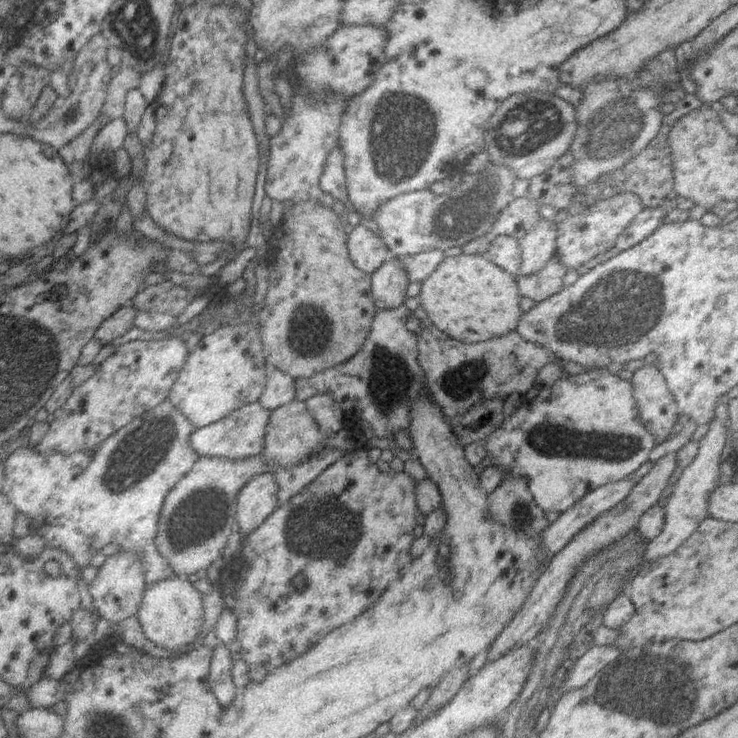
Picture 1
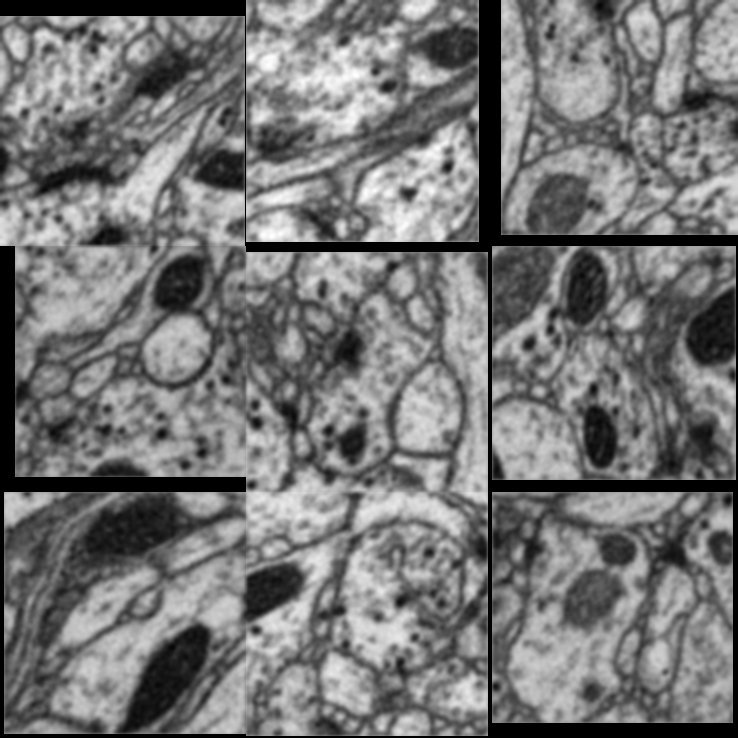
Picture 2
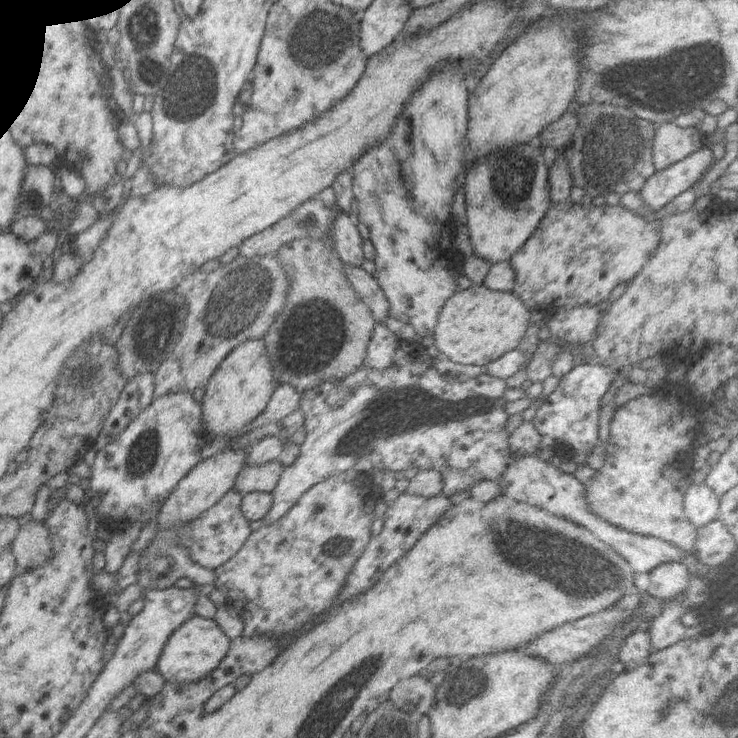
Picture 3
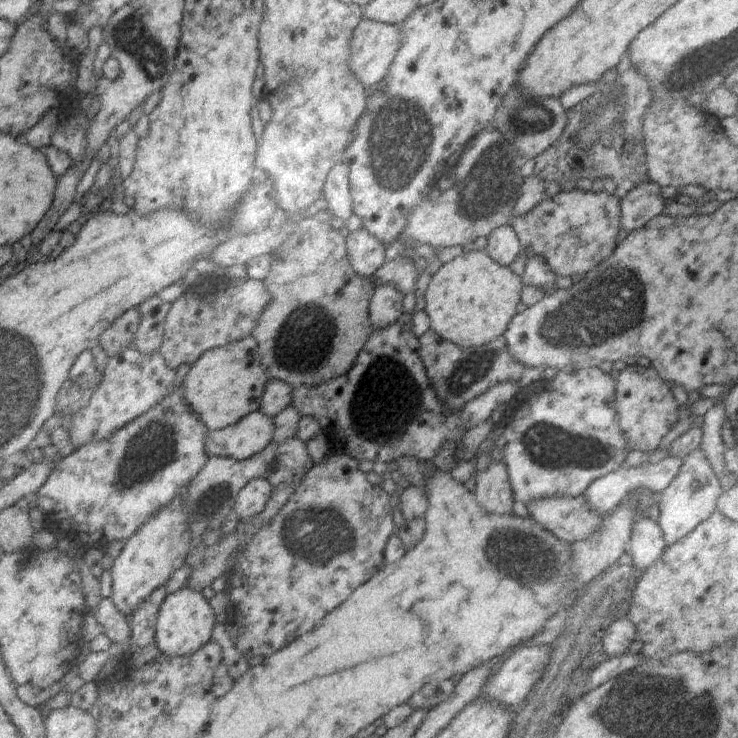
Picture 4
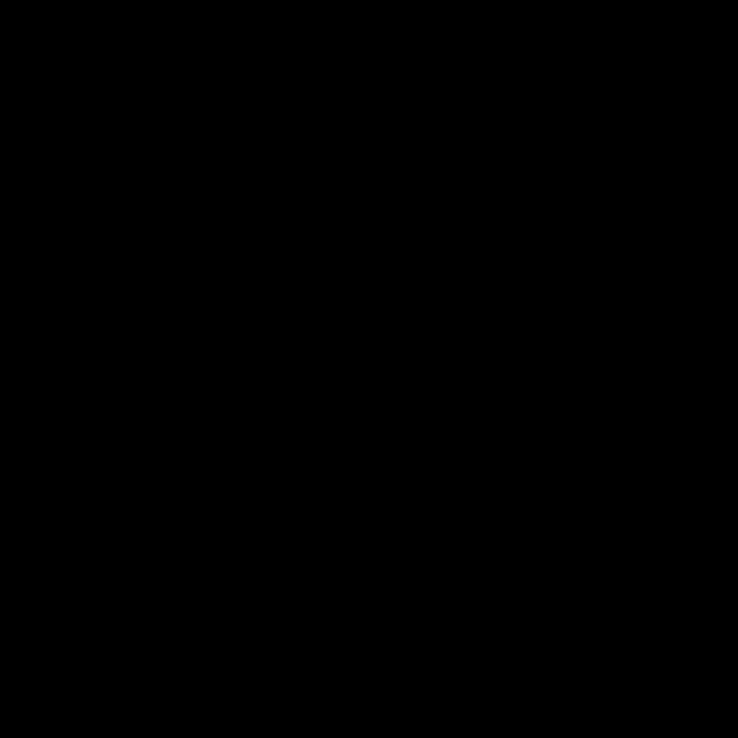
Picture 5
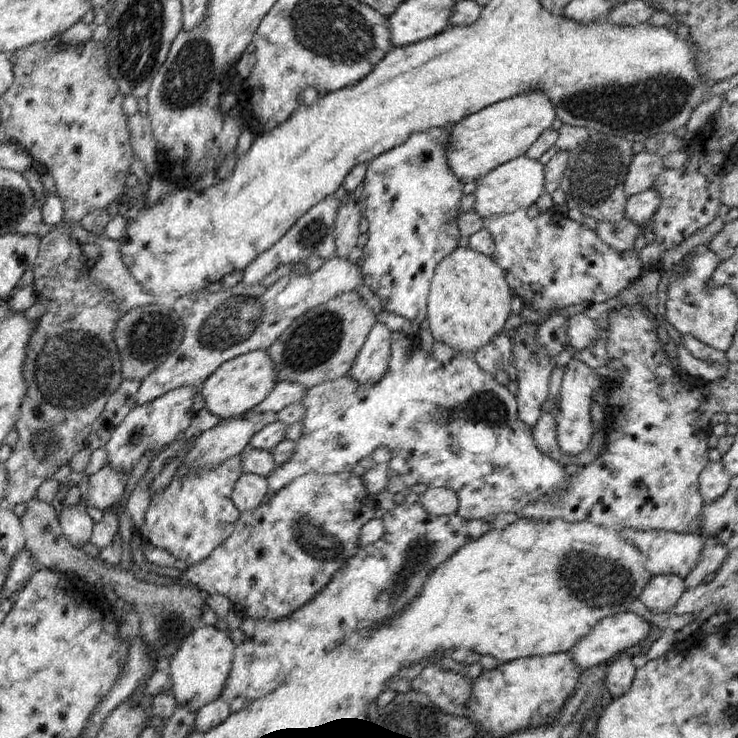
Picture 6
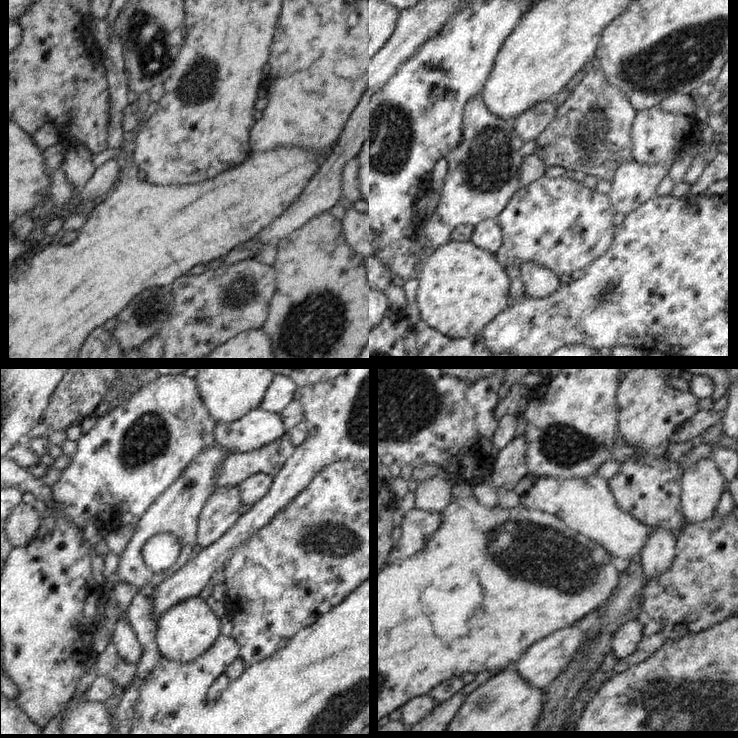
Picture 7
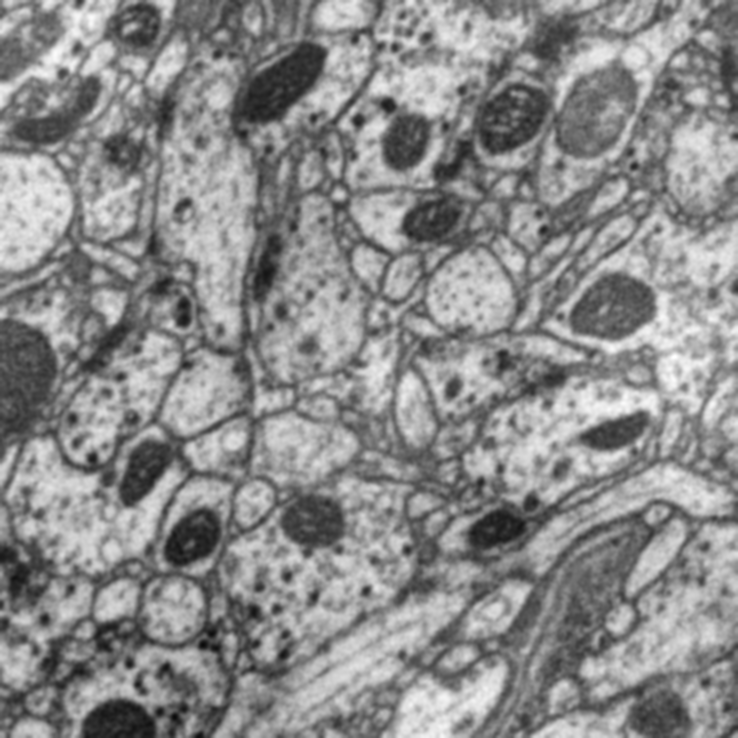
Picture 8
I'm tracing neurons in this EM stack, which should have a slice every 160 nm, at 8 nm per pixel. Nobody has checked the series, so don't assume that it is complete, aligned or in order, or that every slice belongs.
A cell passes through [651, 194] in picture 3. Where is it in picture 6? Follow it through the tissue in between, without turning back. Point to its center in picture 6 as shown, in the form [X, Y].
[640, 209]

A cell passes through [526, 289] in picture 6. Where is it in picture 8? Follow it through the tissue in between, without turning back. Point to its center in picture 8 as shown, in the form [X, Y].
[612, 195]

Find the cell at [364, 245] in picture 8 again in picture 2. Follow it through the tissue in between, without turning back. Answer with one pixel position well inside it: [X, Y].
[643, 25]

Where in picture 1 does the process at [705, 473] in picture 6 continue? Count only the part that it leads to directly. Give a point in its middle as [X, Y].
[686, 509]

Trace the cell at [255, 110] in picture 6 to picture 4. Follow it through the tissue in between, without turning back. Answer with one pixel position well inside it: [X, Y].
[304, 41]

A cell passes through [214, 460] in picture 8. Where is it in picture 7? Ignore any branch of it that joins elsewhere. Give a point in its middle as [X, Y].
[257, 429]

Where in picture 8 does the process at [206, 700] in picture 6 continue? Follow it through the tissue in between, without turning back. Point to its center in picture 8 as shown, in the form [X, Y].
[174, 611]

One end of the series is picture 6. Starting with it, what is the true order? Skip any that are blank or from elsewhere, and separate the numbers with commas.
6, 3, 7, 4, 1, 8, 2

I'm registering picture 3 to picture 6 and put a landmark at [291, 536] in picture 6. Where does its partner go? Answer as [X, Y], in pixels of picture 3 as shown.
[302, 540]

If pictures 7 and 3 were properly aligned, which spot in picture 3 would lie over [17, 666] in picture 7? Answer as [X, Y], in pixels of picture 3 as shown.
[12, 685]

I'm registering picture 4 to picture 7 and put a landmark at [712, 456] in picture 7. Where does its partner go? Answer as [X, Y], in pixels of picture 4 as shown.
[703, 464]

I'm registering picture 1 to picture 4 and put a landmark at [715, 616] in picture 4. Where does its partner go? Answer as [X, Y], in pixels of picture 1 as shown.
[712, 600]

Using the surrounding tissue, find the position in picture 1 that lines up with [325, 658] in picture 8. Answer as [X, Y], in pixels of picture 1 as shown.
[333, 667]

